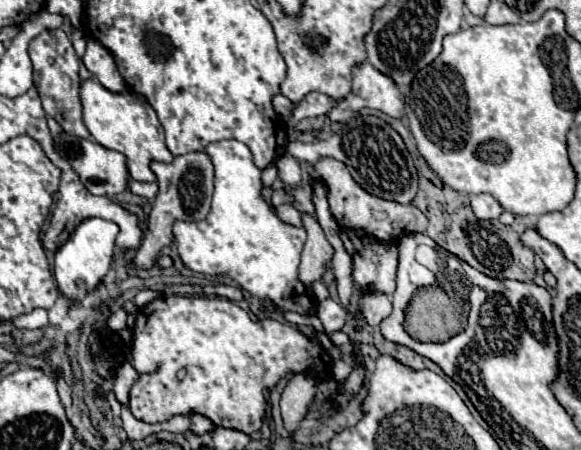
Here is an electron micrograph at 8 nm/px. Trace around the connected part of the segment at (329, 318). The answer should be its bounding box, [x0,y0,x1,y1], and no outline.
[316,298,344,336]

